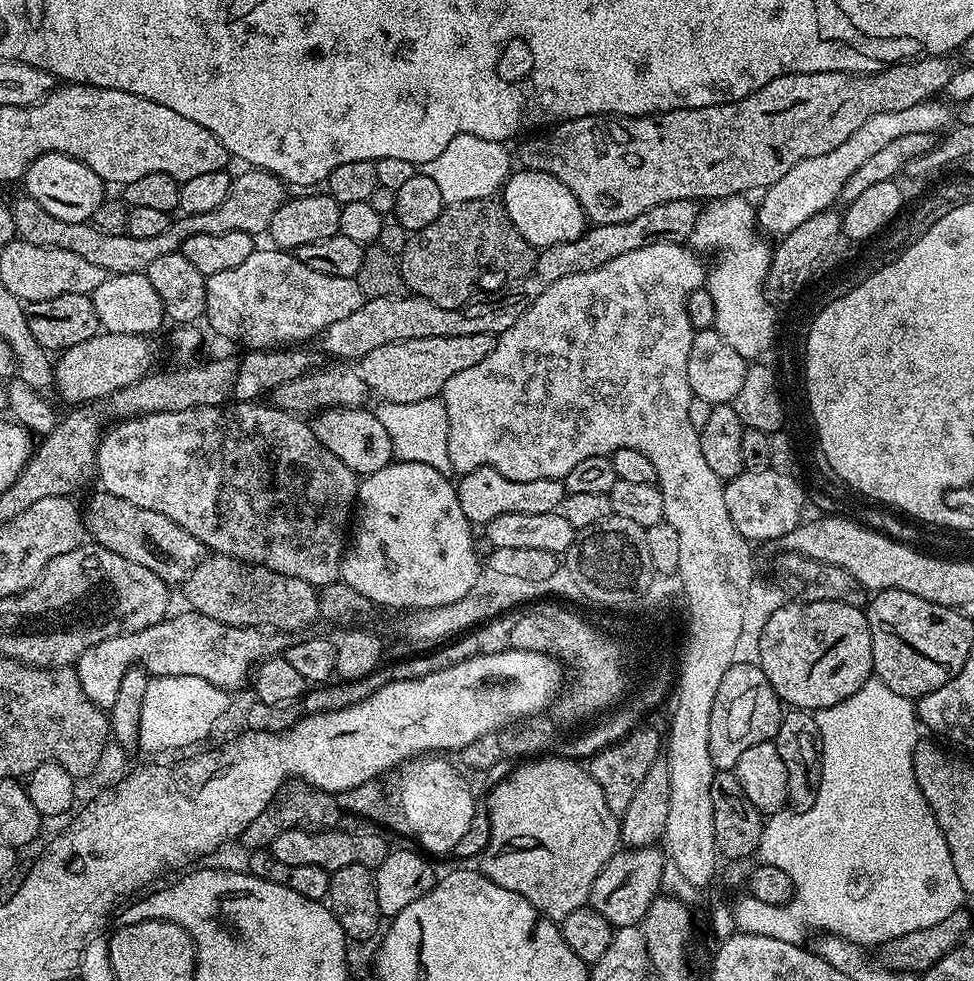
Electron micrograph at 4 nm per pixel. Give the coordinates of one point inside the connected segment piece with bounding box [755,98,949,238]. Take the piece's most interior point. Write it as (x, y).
(811, 187)

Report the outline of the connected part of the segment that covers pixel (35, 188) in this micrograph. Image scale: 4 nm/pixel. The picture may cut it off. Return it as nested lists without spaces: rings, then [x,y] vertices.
[[[48,152],[44,156],[39,156],[28,168],[28,173],[24,175],[22,187],[27,195],[34,198],[34,202],[38,202],[38,206],[42,206],[42,210],[50,210],[50,214],[54,214],[54,218],[62,218],[62,222],[83,224],[91,221],[94,210],[98,210],[98,206],[106,198],[106,192],[104,192],[106,185],[98,178],[98,174],[94,174],[94,170],[90,170],[90,166],[57,152]]]

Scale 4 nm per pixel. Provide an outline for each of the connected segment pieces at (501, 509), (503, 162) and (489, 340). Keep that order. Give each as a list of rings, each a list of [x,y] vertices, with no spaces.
[[[479,468],[463,473],[455,481],[462,514],[471,522],[488,524],[501,514],[546,514],[555,512],[565,498],[564,481],[538,478],[534,482],[514,482],[493,468]]]
[[[458,134],[453,140],[446,142],[446,150],[442,150],[438,158],[423,165],[422,172],[437,184],[445,205],[491,200],[503,189],[504,181],[514,168],[504,148],[505,145],[498,140],[478,138],[474,134]]]
[[[462,334],[458,338],[414,338],[402,342],[390,342],[386,346],[378,346],[370,354],[366,354],[358,361],[358,371],[362,382],[370,389],[371,395],[381,396],[383,403],[390,402],[422,402],[423,400],[437,399],[444,391],[444,384],[454,378],[462,370],[482,362],[490,350],[494,350],[496,336],[486,334]]]

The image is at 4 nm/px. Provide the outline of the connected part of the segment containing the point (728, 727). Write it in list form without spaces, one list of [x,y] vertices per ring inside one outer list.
[[[737,662],[726,670],[726,675],[718,685],[718,695],[714,698],[714,710],[710,710],[710,758],[712,765],[722,772],[735,769],[738,758],[750,750],[750,746],[758,746],[758,742],[775,741],[782,715],[782,701],[776,696],[776,691],[770,686],[766,674],[755,663],[743,664]]]

